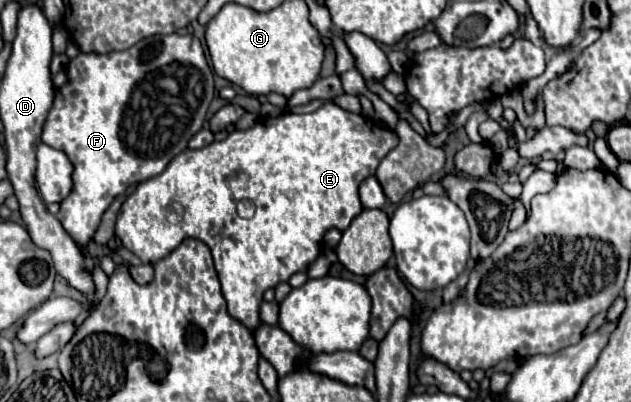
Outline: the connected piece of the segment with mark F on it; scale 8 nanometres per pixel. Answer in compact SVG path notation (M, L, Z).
M177 33L153 35L153 37L141 39L131 49L125 49L125 51L111 51L111 53L103 53L103 55L101 53L79 53L75 59L69 61L69 65L67 65L67 83L55 91L55 101L53 101L53 107L51 107L49 115L47 115L47 119L45 119L41 141L51 145L51 147L55 147L55 149L61 149L69 157L69 161L73 165L73 189L71 189L69 197L61 201L61 209L57 213L57 219L61 221L65 231L75 239L77 245L87 245L89 243L89 239L93 237L93 233L95 233L95 229L97 229L97 225L101 221L101 215L105 213L105 209L111 205L111 201L117 195L125 193L129 189L129 185L137 185L141 181L147 181L147 179L163 173L167 163L175 155L179 155L181 151L187 149L189 139L203 127L203 121L205 121L209 103L213 101L213 95L215 95L213 73L211 73L211 69L207 65L203 47L201 47L201 43L199 43L199 39L195 35L177 35Z

